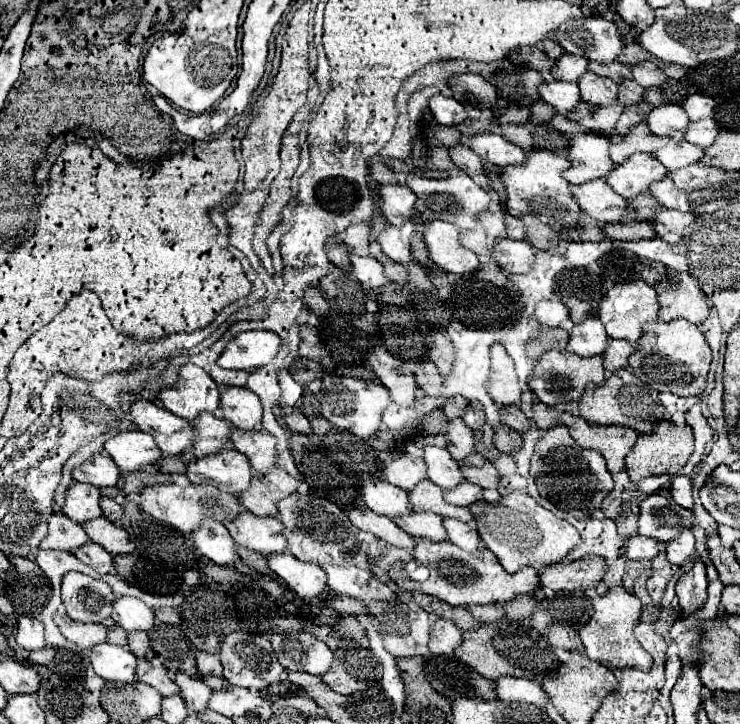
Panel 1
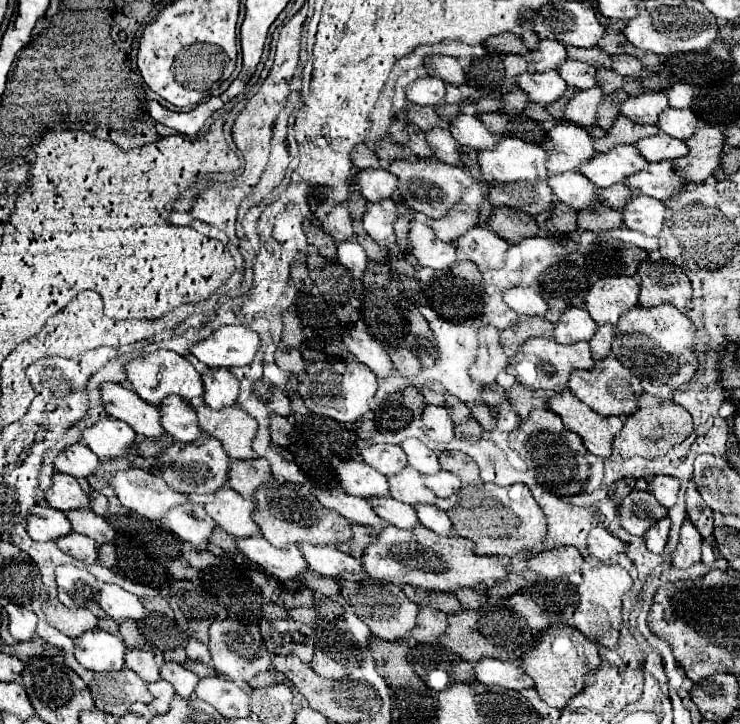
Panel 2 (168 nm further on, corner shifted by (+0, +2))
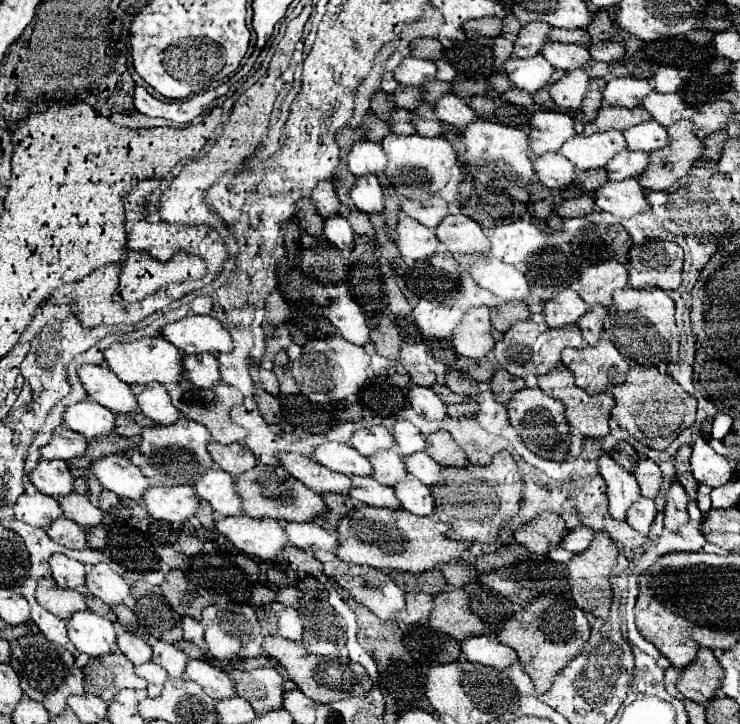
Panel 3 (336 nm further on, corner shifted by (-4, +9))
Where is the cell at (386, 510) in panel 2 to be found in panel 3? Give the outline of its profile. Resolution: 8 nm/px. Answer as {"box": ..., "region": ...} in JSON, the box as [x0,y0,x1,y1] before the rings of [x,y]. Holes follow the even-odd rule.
{"box":[348,478,400,508],"region":[[[352,478],[352,488],[348,492],[352,500],[358,500],[366,506],[378,508],[400,508],[400,502],[390,486],[378,484],[374,478]]]}

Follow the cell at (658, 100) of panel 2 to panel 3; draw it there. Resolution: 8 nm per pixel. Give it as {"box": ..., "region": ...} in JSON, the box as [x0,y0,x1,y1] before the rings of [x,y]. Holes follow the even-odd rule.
{"box":[602,78,652,108],"region":[[[608,78],[606,86],[602,90],[604,102],[612,106],[624,106],[624,108],[634,108],[642,102],[642,96],[646,96],[652,90],[648,80],[640,78]]]}

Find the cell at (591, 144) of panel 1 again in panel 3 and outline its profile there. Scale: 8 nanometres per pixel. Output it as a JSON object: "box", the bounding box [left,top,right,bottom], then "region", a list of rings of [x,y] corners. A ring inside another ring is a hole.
{"box":[528,110,574,152],"region":[[[536,110],[528,122],[530,152],[558,152],[558,148],[574,136],[572,116],[558,110]]]}

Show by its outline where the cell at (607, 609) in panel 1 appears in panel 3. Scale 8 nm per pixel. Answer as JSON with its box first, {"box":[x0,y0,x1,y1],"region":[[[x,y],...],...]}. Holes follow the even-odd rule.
{"box":[568,532,618,618],"region":[[[596,532],[592,544],[584,552],[574,554],[572,560],[568,562],[568,580],[572,586],[572,596],[584,612],[590,612],[596,618],[608,618],[612,604],[612,590],[608,584],[608,576],[610,568],[616,564],[616,558],[618,558],[618,548],[610,540],[610,536],[606,532]]]}

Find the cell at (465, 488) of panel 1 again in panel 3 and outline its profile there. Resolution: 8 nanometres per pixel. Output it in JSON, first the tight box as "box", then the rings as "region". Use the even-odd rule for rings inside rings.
{"box":[402,452,442,486],"region":[[[414,452],[402,458],[406,472],[416,476],[422,484],[430,486],[438,482],[438,472],[442,470],[442,466],[438,462],[434,462],[426,452]]]}

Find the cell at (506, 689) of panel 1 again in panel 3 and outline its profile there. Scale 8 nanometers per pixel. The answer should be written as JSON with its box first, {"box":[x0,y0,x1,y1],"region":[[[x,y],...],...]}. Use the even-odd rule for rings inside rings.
{"box":[458,636,518,670],"region":[[[468,636],[458,644],[462,654],[470,662],[480,662],[498,670],[504,670],[518,662],[516,652],[510,650],[506,644],[498,642],[494,636]]]}

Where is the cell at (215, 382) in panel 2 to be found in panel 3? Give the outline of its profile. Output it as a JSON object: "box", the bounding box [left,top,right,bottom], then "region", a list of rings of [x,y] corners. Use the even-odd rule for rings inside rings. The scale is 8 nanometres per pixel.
{"box":[182,352,220,388],"region":[[[208,352],[182,356],[182,368],[186,372],[186,378],[198,388],[210,388],[220,380],[216,356]]]}

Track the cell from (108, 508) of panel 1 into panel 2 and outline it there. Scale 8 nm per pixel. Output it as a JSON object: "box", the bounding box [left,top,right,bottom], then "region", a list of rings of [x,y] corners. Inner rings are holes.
{"box":[90,491,108,515],"region":[[[92,491],[90,493],[90,509],[96,513],[96,515],[104,515],[108,511],[108,499],[98,493],[98,491]]]}

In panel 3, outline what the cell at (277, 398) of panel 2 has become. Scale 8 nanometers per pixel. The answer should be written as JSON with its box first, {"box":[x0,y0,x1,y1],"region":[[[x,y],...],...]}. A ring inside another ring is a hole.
{"box":[258,368,278,396],"region":[[[258,368],[258,378],[260,378],[260,386],[270,392],[272,396],[278,394],[278,380],[276,376],[272,374],[272,370],[264,370],[264,368]]]}

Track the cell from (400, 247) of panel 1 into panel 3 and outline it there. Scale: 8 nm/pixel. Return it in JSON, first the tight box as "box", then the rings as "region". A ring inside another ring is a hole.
{"box":[350,174,384,214],"region":[[[374,174],[356,178],[356,182],[350,190],[350,198],[352,198],[354,206],[366,214],[374,214],[374,212],[382,214],[384,212],[384,194],[382,194],[380,182]]]}

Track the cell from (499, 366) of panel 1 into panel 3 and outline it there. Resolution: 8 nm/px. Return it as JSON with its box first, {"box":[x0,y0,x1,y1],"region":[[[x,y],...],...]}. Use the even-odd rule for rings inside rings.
{"box":[452,308,496,360],"region":[[[470,308],[458,328],[452,332],[452,342],[458,354],[480,360],[486,356],[488,350],[494,348],[496,338],[492,336],[492,324],[488,310],[484,308]]]}

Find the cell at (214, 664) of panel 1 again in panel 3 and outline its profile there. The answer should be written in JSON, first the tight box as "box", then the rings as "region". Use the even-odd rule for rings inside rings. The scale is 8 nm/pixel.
{"box":[182,616,204,646],"region":[[[184,616],[184,618],[182,618],[182,630],[184,630],[184,640],[194,642],[194,644],[198,644],[198,646],[204,644],[204,632],[202,632],[202,626],[200,626],[200,622],[196,622],[194,618]]]}

